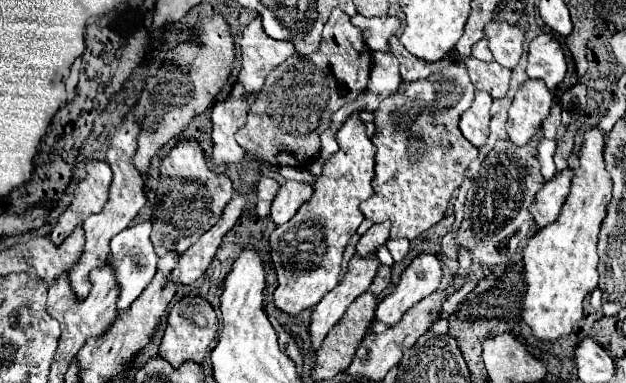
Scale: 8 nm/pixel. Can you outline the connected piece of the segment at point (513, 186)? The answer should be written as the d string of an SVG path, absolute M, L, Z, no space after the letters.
M541 128L525 146L515 146L511 140L497 140L495 148L481 162L479 174L467 192L463 222L455 234L455 246L459 250L469 250L473 256L469 270L463 276L463 284L467 284L483 266L505 264L515 254L519 246L501 246L501 240L523 240L533 228L529 206L545 182L537 158L537 146L541 140Z

